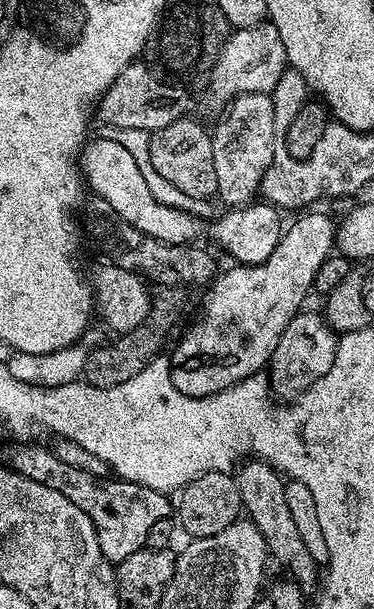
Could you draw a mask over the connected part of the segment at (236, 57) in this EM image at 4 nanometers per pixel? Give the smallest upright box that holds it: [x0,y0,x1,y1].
[210,22,288,102]

